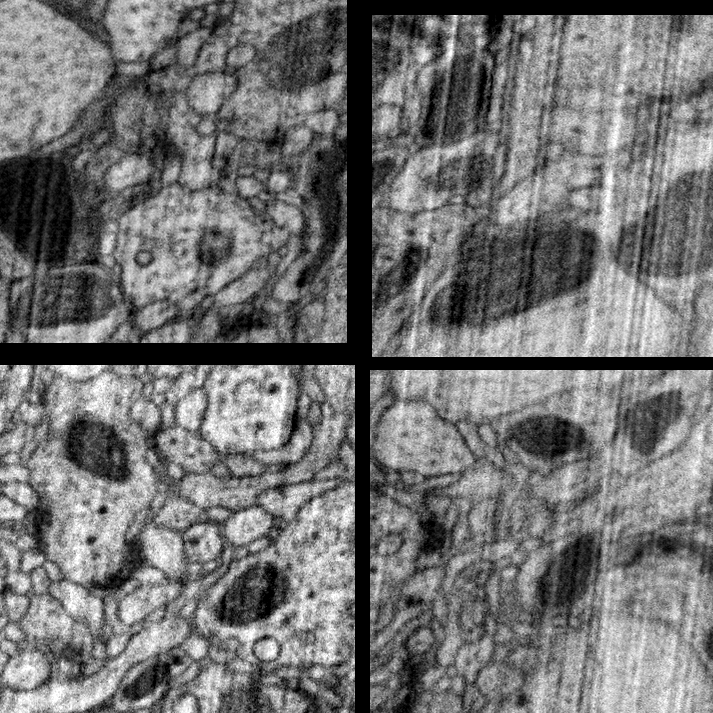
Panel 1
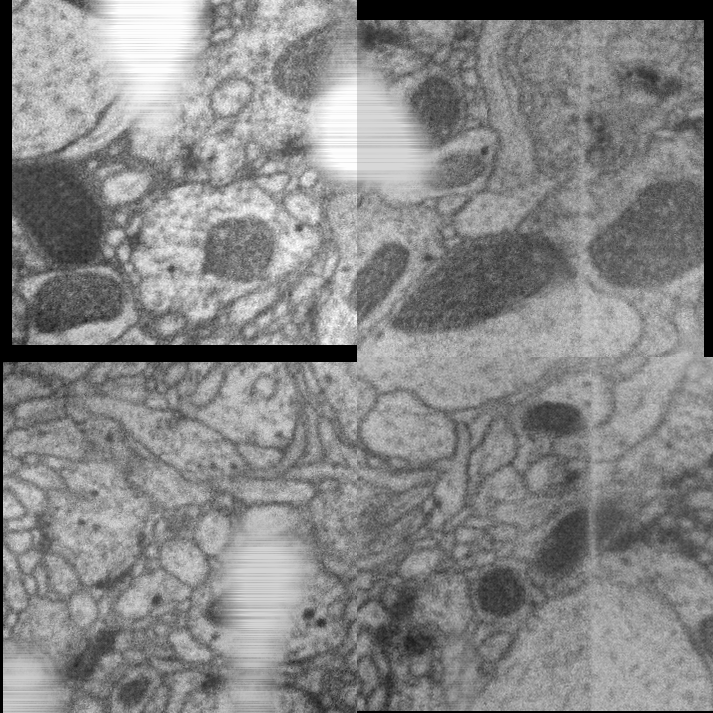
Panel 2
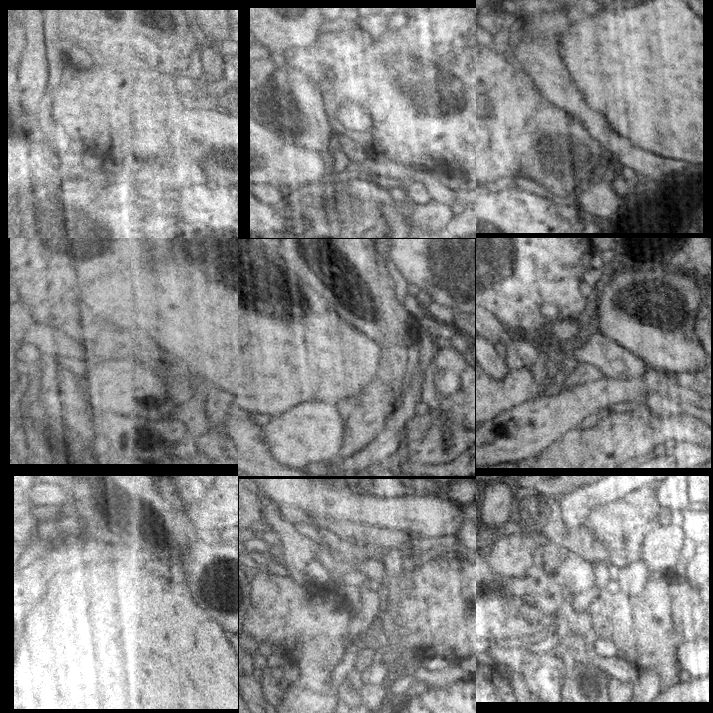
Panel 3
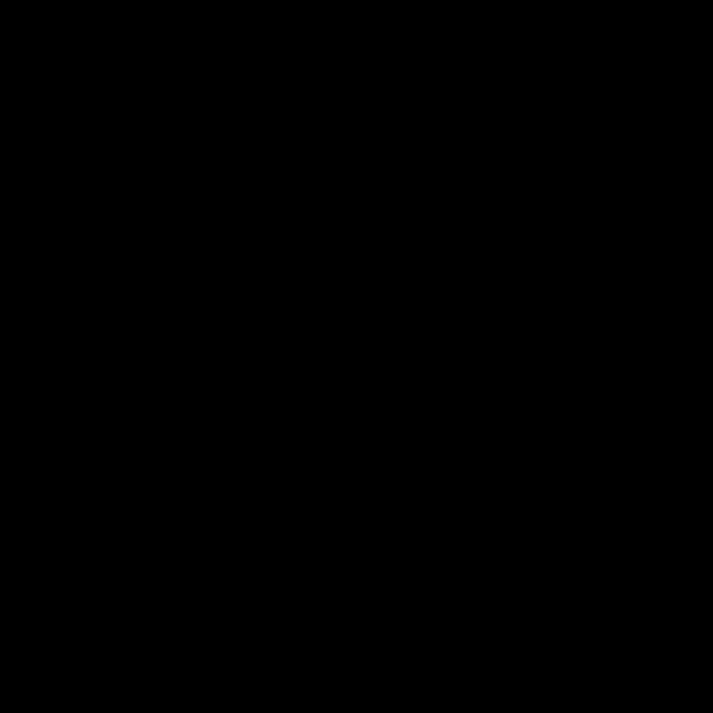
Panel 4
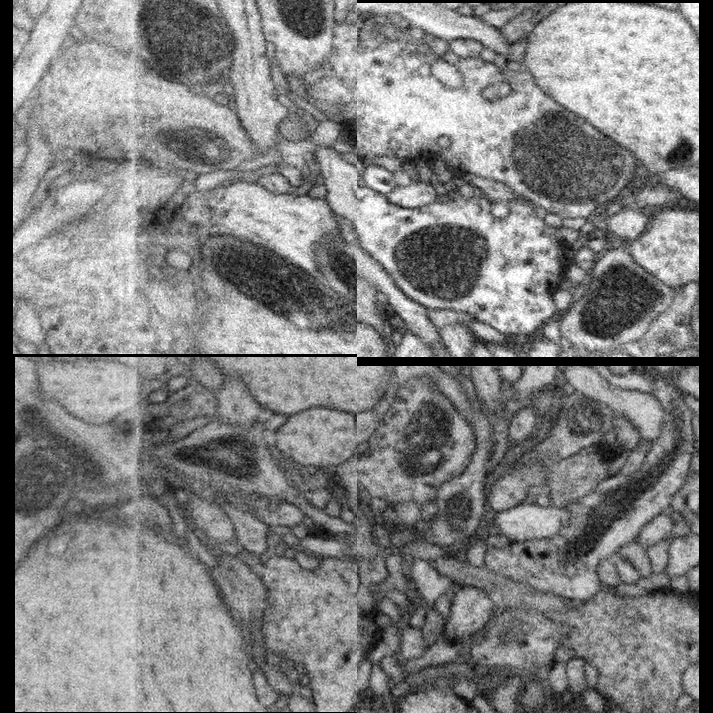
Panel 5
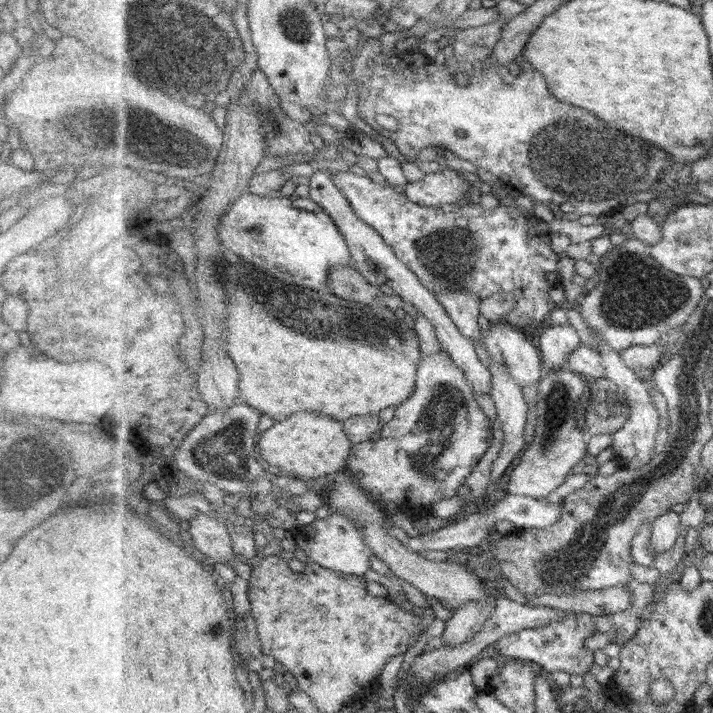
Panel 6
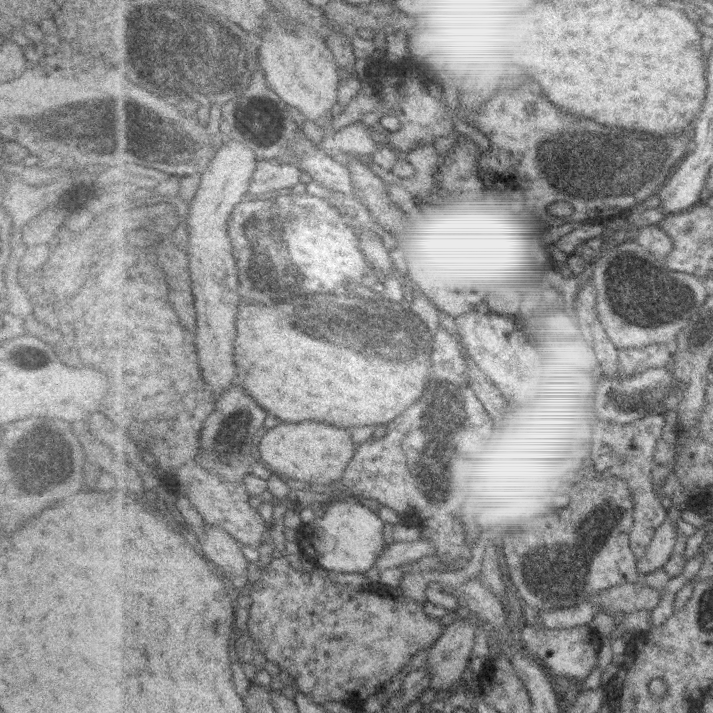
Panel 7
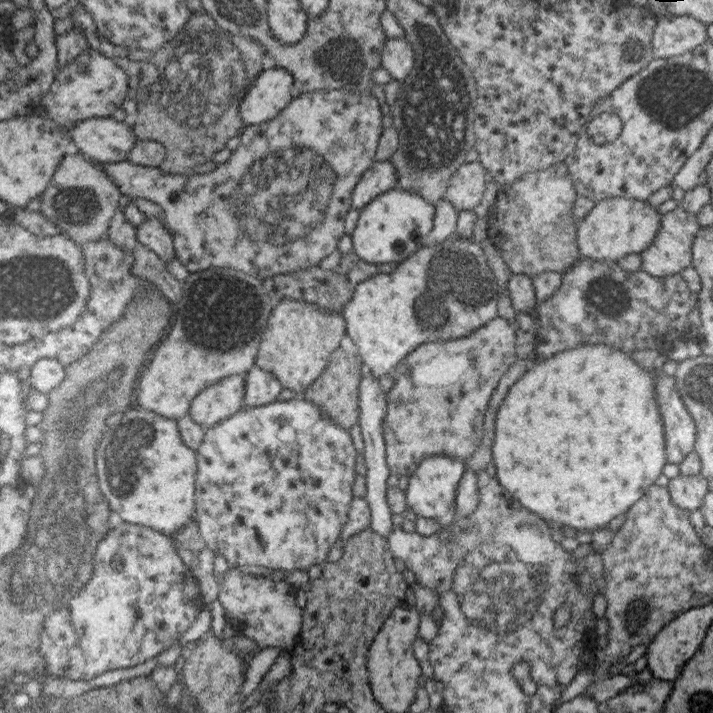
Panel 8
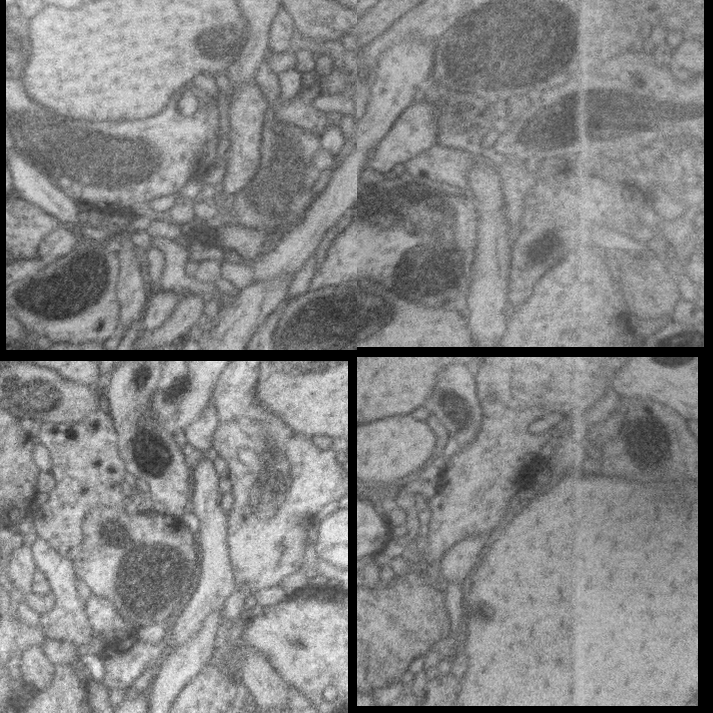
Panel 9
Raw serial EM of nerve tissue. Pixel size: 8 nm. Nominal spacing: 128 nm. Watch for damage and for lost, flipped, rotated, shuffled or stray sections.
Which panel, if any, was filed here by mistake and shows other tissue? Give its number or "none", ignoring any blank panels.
8

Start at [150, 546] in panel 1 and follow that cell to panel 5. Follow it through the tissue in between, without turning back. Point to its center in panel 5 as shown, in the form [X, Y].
[470, 609]

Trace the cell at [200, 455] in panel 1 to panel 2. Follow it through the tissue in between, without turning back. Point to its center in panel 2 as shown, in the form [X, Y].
[185, 444]

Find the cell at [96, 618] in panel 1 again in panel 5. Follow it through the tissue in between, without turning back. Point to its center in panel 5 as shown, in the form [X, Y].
[685, 553]

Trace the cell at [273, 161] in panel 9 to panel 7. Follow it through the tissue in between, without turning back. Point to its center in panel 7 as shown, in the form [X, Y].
[424, 160]

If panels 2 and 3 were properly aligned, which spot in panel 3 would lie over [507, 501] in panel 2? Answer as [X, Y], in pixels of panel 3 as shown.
[219, 498]

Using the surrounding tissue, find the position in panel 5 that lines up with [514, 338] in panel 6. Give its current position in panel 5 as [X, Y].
[500, 341]

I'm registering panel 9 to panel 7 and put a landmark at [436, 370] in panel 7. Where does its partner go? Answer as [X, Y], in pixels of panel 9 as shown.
[267, 374]

